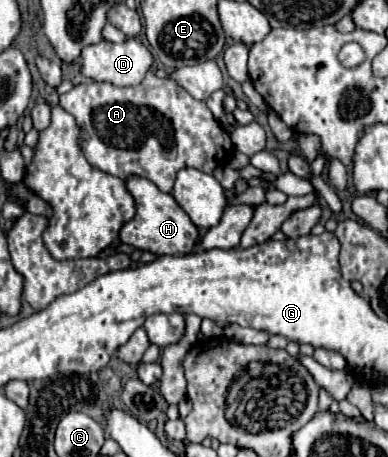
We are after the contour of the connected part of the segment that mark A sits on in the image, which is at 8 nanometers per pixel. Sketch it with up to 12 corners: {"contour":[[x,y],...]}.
{"contour":[[152,71],[60,95],[104,173],[170,193],[232,159],[204,101]]}

